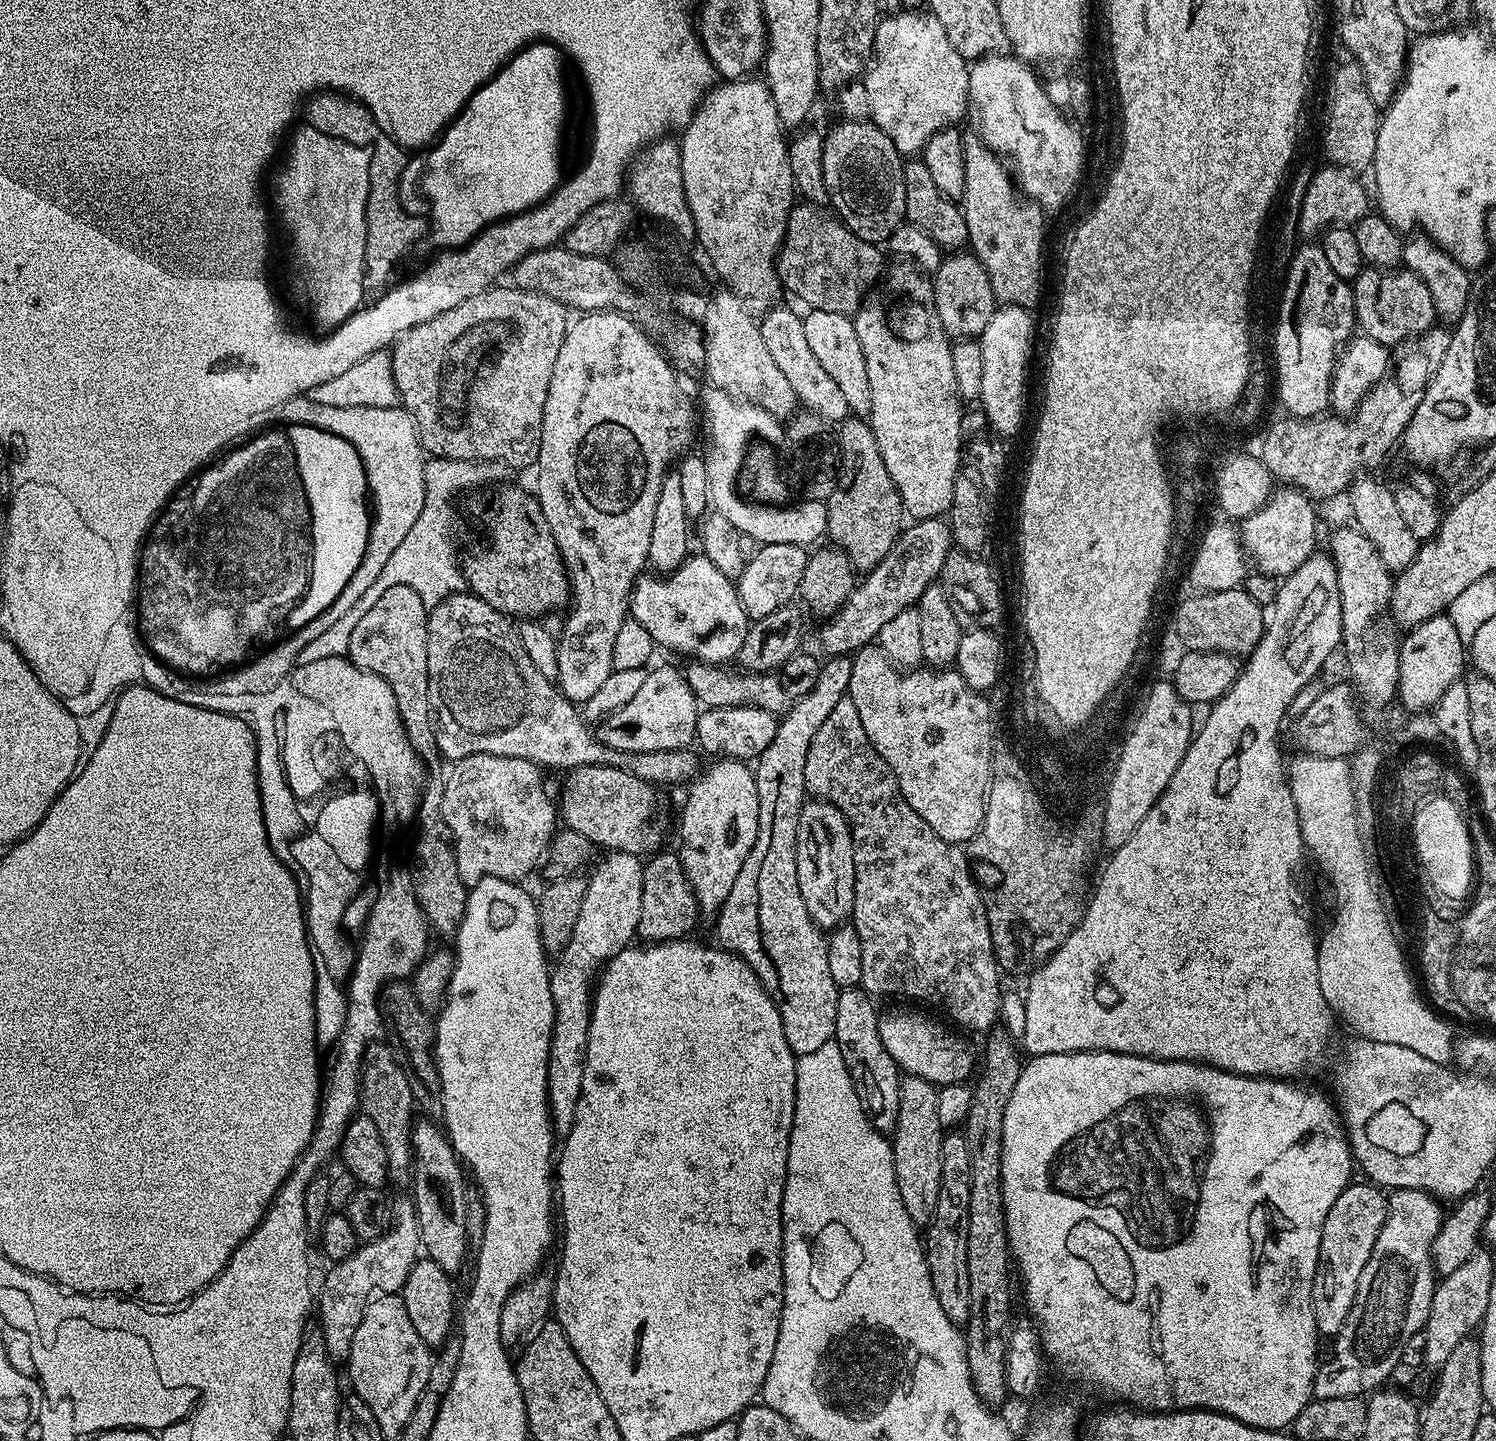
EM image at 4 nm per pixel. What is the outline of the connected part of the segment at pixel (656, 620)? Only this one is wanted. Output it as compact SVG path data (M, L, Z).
M692 554L676 569L664 574L664 584L631 585L631 619L645 628L656 646L673 648L676 654L682 654L685 648L692 648L708 628L712 628L712 612L704 612L704 604L708 604L708 596L704 596L708 572L712 572L712 568L708 568L707 556Z

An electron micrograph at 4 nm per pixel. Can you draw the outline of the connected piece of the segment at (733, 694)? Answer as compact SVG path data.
M694 660L688 668L685 667L684 675L690 688L693 690L696 699L703 707L717 708L718 706L752 706L764 709L773 714L783 713L795 699L794 686L788 681L782 681L780 673L777 671L755 671L751 668L743 669L744 672L739 672L738 669L730 668L732 666L723 666L717 663L707 663L705 661Z

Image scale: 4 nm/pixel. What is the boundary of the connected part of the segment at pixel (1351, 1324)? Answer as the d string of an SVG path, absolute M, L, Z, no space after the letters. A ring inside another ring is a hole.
M1396 1190L1390 1196L1390 1213L1376 1243L1375 1255L1384 1256L1371 1270L1365 1272L1358 1286L1352 1313L1340 1335L1335 1337L1336 1353L1329 1364L1321 1363L1316 1369L1316 1381L1312 1383L1315 1399L1363 1396L1377 1391L1395 1368L1401 1367L1403 1347L1412 1335L1422 1331L1428 1321L1431 1295L1420 1292L1416 1284L1408 1288L1404 1276L1388 1276L1391 1264L1409 1264L1416 1268L1429 1259L1432 1240L1440 1232L1441 1205L1433 1197L1415 1190ZM1376 1268L1376 1269L1375 1269ZM1409 1296L1409 1300L1408 1300ZM1384 1380L1384 1381L1383 1381Z

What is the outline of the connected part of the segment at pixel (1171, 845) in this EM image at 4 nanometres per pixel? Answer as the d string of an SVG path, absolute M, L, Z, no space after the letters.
M1248 656L1246 663L1241 667L1239 676L1232 684L1231 688L1215 701L1207 709L1208 717L1204 720L1204 725L1199 725L1198 731L1193 735L1188 753L1182 758L1181 764L1177 768L1177 772L1170 778L1170 782L1164 787L1164 792L1153 803L1152 809L1146 814L1146 818L1142 818L1140 827L1130 840L1124 841L1115 849L1116 853L1108 860L1108 865L1104 868L1104 873L1098 877L1096 885L1096 893L1094 894L1094 903L1087 906L1080 925L1070 935L1066 941L1060 944L1054 952L1053 956L1037 970L1032 976L1032 981L1028 984L1028 998L1023 1001L1024 1014L1022 1026L1024 1026L1024 1044L1031 1051L1031 1055L1045 1056L1051 1052L1074 1052L1077 1054L1089 1054L1088 1052L1121 1052L1124 1056L1145 1056L1148 1062L1153 1060L1194 1060L1202 1064L1210 1064L1214 1068L1221 1068L1227 1072L1237 1072L1239 1076L1267 1076L1274 1078L1279 1084L1284 1084L1284 1088L1292 1088L1292 1092L1300 1092L1300 1096L1304 1096L1304 1100L1308 1100L1308 1096L1320 1096L1320 1100L1324 1100L1324 1104L1334 1106L1340 1104L1346 1118L1356 1120L1356 1112L1364 1112L1364 1108L1356 1108L1356 1080L1360 1080L1360 1072L1364 1072L1364 1068L1368 1068L1368 1060L1372 1060L1372 1056L1376 1056L1376 1052L1407 1052L1408 1048L1398 1046L1398 1044L1382 1043L1374 1041L1368 1037L1360 1035L1361 1027L1357 1022L1359 1007L1355 1004L1347 1004L1344 1013L1338 1016L1340 1026L1331 1026L1330 1016L1331 1009L1326 1001L1322 999L1321 994L1312 991L1312 988L1321 988L1320 974L1322 971L1322 960L1320 957L1320 946L1318 943L1318 934L1314 932L1312 924L1312 912L1308 898L1304 892L1303 886L1298 882L1296 874L1306 862L1306 849L1301 834L1299 824L1297 806L1291 792L1291 786L1288 782L1286 761L1283 757L1282 745L1278 742L1278 734L1280 732L1280 723L1284 720L1284 711L1292 704L1292 699L1301 695L1301 690L1292 682L1288 668L1280 668L1280 672L1276 672L1276 676L1264 676L1264 668L1260 668L1260 664L1256 664L1256 660Z

